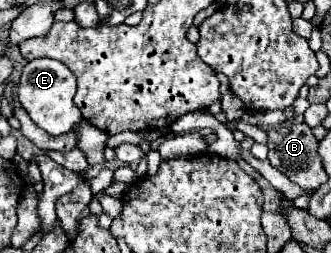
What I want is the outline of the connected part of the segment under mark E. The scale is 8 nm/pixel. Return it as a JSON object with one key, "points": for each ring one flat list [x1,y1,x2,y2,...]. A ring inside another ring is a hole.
{"points":[[33,59,23,67,21,81,17,85,17,99,37,127,45,129,49,135,63,135,69,133,79,121,83,121,77,105,73,103,75,89,75,75,61,61]]}

